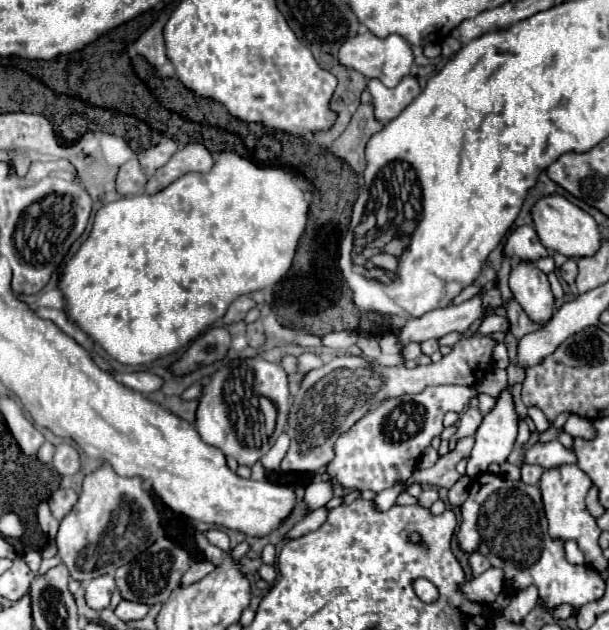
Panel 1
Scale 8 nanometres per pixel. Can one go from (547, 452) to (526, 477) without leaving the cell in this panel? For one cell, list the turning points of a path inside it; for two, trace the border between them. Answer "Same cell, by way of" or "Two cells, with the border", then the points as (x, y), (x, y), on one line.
Two cells, with the border (525, 463), (528, 463), (529, 465), (539, 465), (539, 467), (542, 467), (544, 470)

